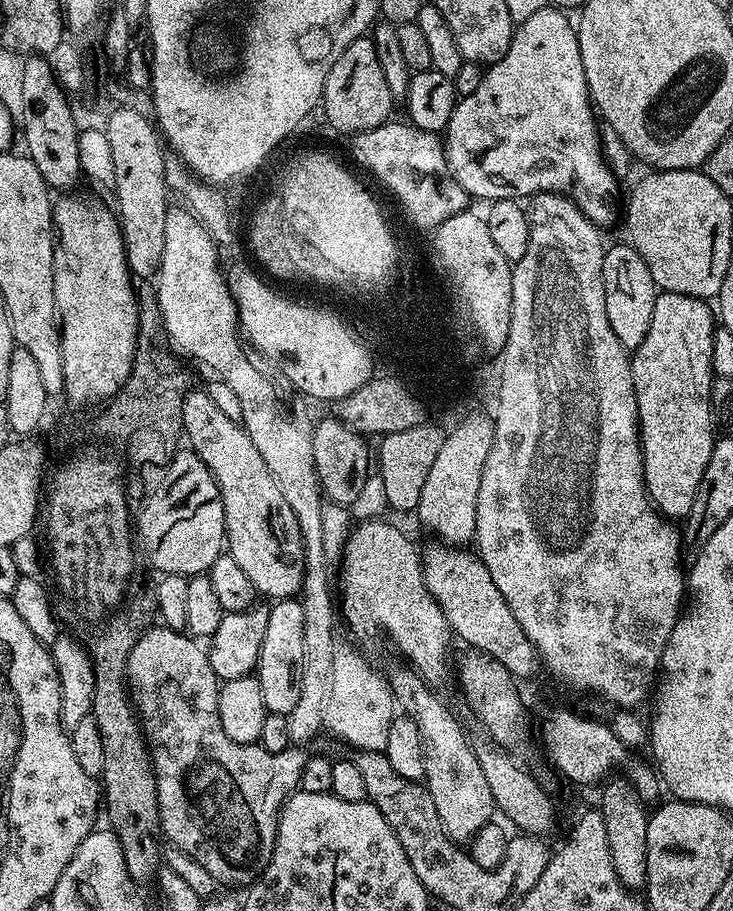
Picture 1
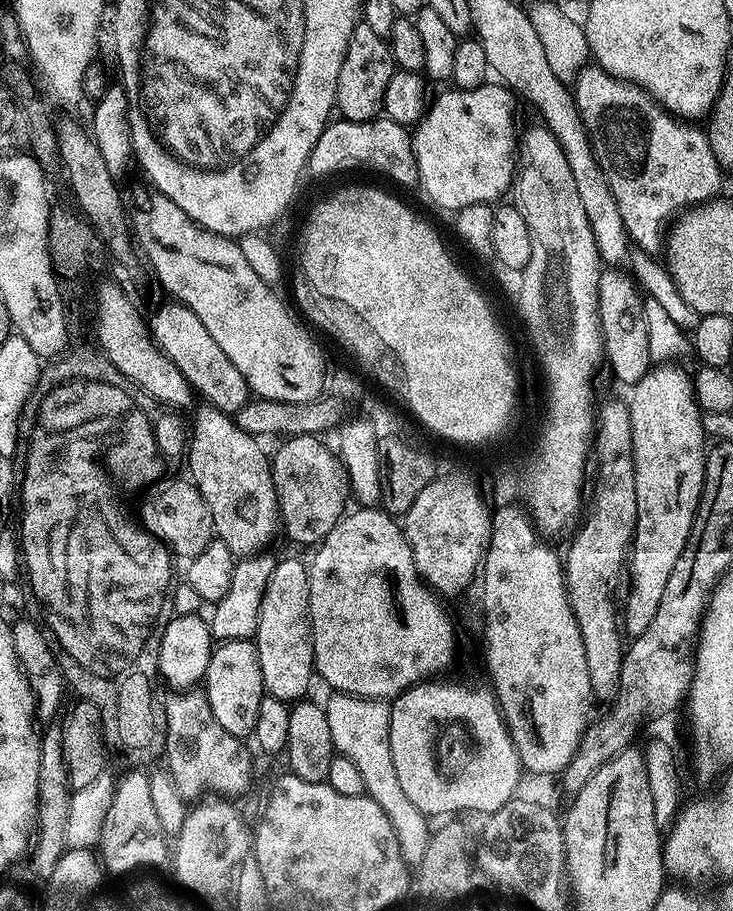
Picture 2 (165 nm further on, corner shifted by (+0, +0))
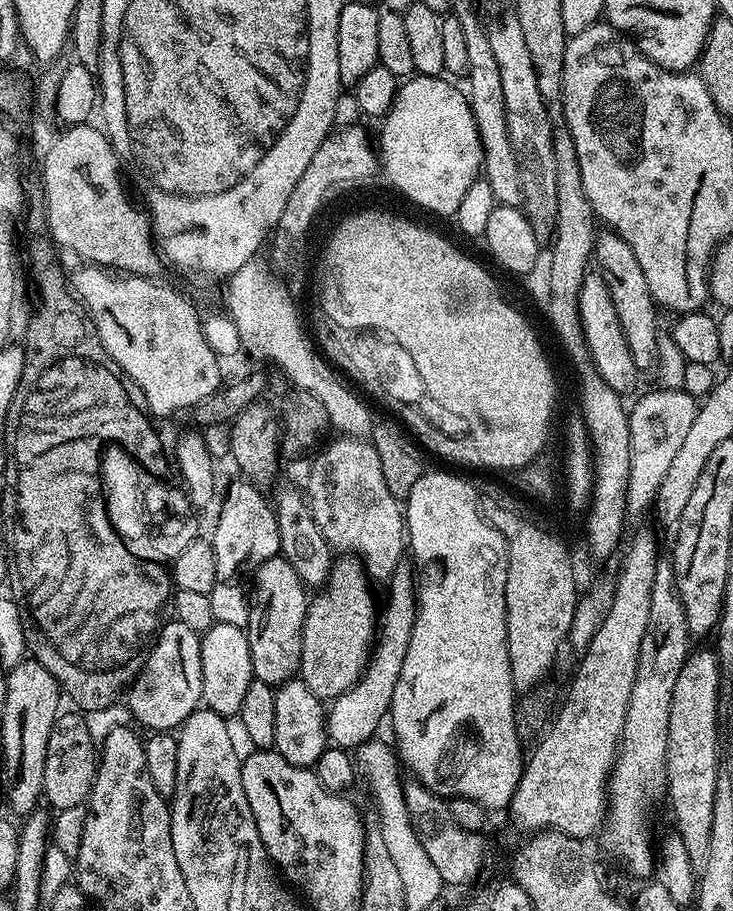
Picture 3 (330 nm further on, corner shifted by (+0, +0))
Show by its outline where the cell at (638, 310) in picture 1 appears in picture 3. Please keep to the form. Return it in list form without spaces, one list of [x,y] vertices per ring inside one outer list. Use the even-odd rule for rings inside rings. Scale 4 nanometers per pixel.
[[[589,271],[582,282],[580,312],[582,330],[585,331],[589,352],[598,374],[605,380],[606,385],[612,387],[616,392],[627,394],[627,392],[633,391],[632,393],[635,393],[638,369],[630,354],[630,346],[622,334],[622,326],[618,322],[618,314],[614,310],[614,302],[610,298],[610,290],[604,279],[601,278],[599,271]]]

